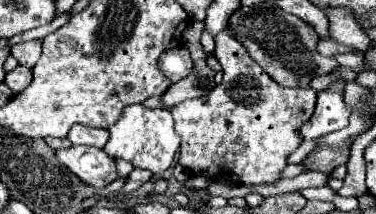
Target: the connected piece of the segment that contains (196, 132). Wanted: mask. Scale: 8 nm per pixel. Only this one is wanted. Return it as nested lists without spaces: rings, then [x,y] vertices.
[[[226,29],[216,37],[214,57],[222,65],[222,73],[224,73],[222,83],[216,85],[206,97],[184,101],[172,107],[170,111],[174,117],[176,133],[182,139],[178,163],[190,173],[206,175],[208,179],[214,179],[214,181],[230,181],[238,185],[274,183],[282,177],[282,171],[288,165],[290,153],[294,153],[302,143],[302,135],[298,135],[298,131],[302,129],[302,123],[308,123],[310,115],[314,113],[316,91],[286,89],[278,85],[270,75],[262,71],[262,67],[256,61],[250,59],[248,51],[234,37],[230,37]]]

